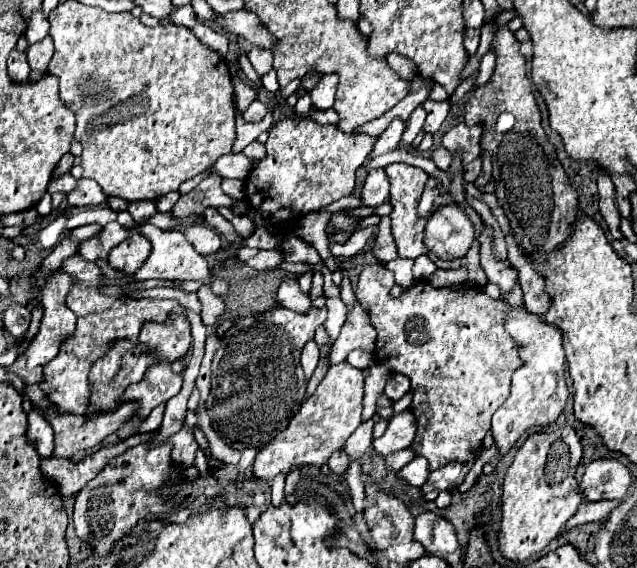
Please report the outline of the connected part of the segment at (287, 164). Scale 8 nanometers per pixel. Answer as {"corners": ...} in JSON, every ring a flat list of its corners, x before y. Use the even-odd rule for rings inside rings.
{"corners":[[294,117,276,123,268,131,266,159,258,161,248,175,246,195,248,203,256,211,268,211,270,215,282,207,292,211,292,221,284,223,292,227,294,221,310,211,350,195,354,189,356,169,366,161,374,149,374,137,370,135,348,135,334,125,320,125,310,117]]}

